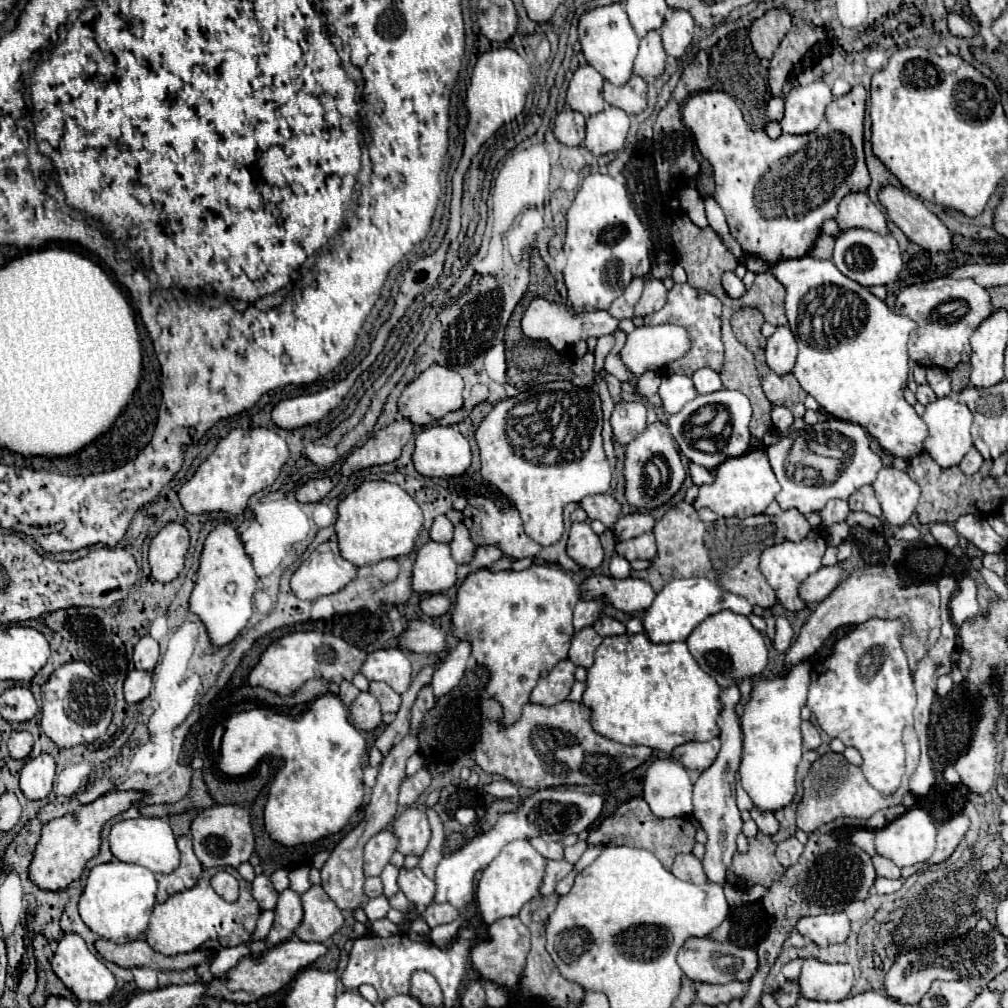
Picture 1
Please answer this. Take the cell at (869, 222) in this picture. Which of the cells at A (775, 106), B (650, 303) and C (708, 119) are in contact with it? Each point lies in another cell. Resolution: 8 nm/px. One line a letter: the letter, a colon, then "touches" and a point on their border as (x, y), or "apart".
A: apart
B: apart
C: touches (843, 197)

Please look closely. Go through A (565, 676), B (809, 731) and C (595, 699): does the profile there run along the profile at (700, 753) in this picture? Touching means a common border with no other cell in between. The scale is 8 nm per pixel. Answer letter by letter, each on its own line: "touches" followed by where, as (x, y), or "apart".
A: apart
B: apart
C: touches (692, 741)

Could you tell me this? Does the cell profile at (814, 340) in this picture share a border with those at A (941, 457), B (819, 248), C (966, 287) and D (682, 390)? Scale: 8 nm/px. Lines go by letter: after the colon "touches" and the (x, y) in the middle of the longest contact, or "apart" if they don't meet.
A: touches (927, 432)
B: touches (818, 259)
C: touches (910, 332)
D: apart

